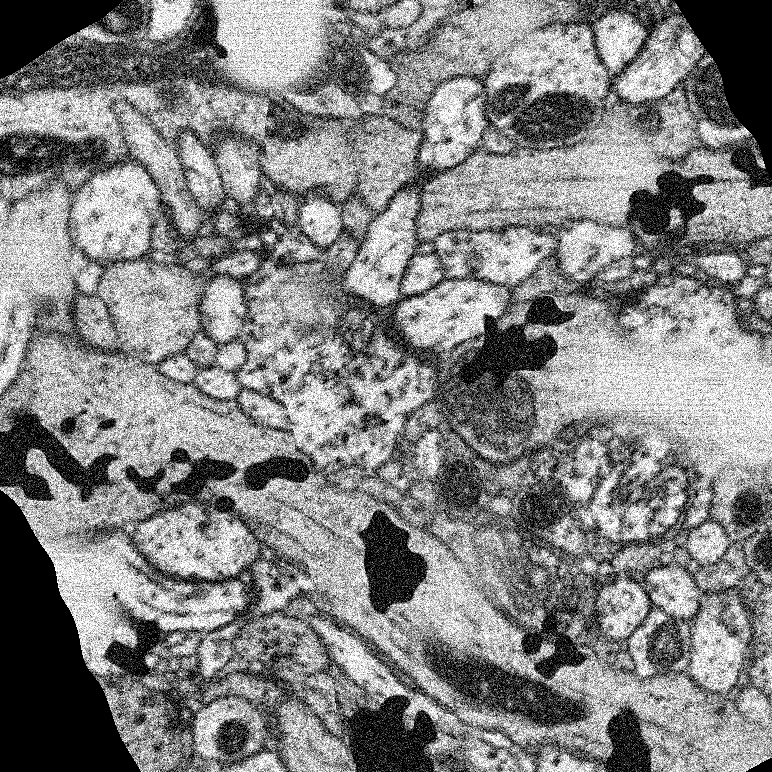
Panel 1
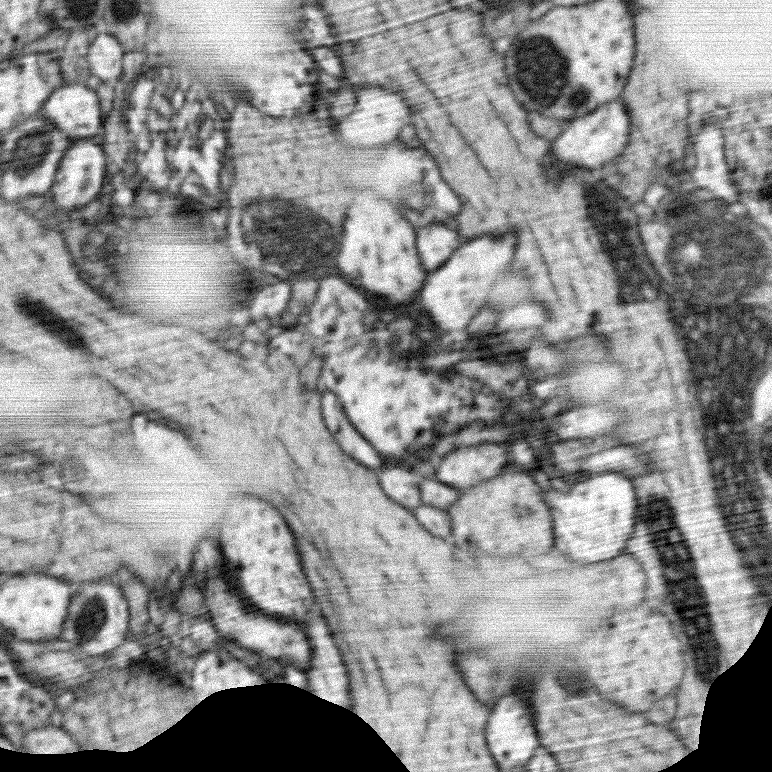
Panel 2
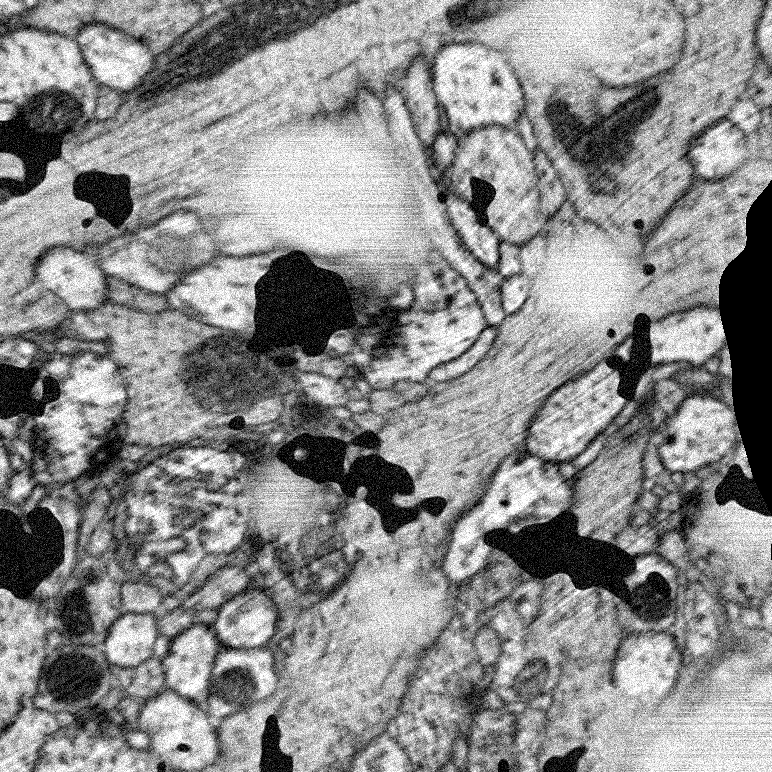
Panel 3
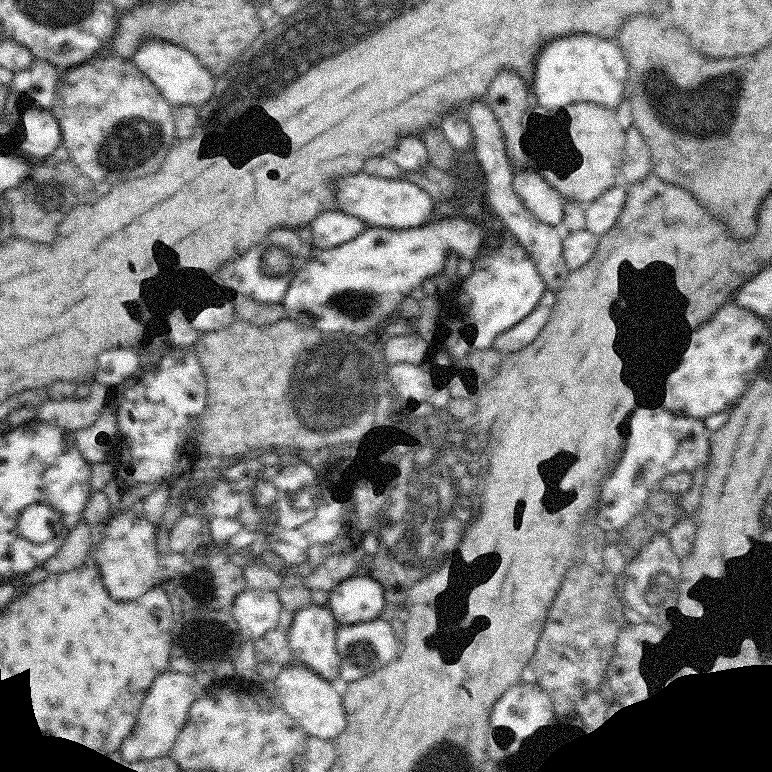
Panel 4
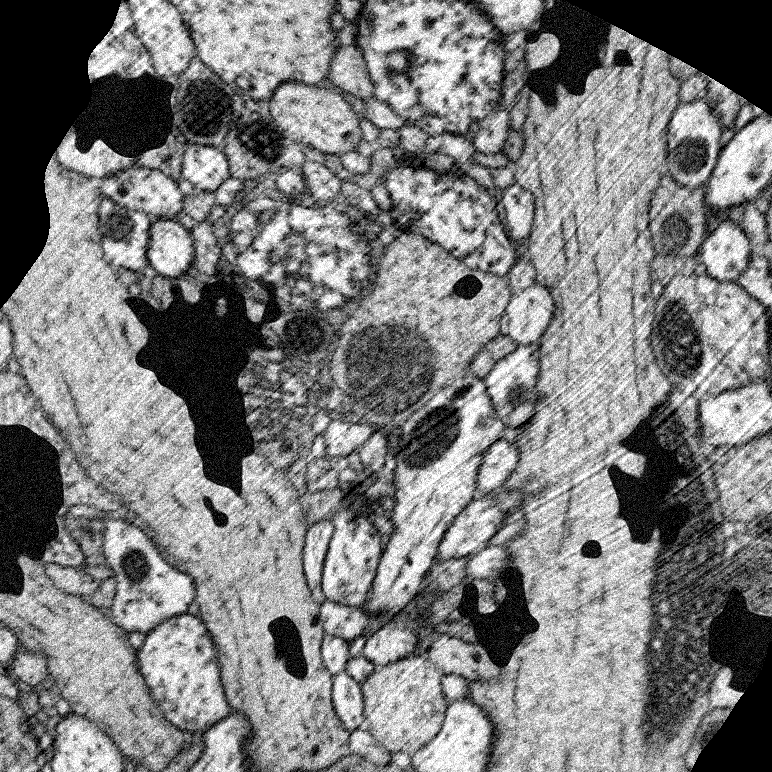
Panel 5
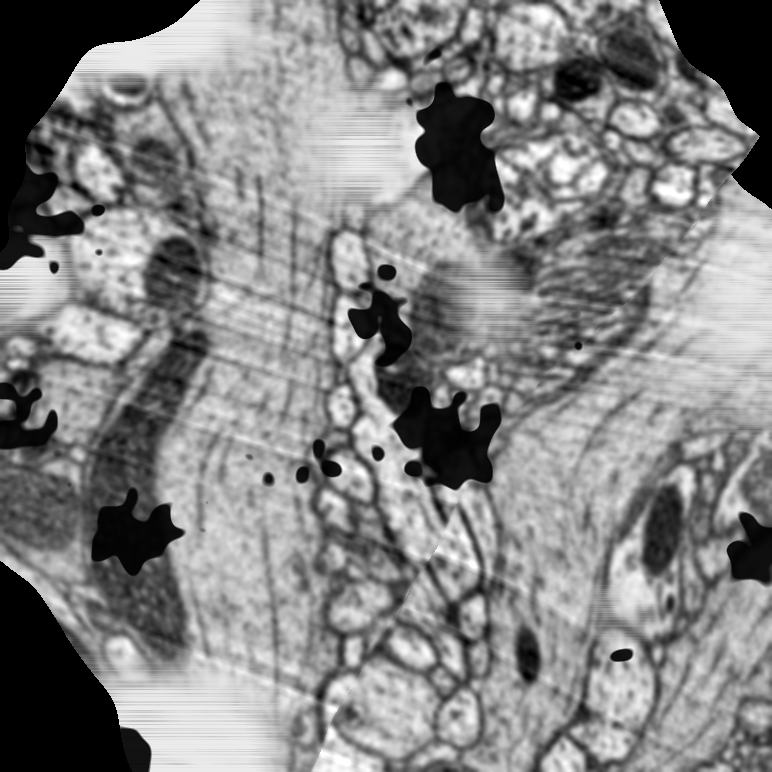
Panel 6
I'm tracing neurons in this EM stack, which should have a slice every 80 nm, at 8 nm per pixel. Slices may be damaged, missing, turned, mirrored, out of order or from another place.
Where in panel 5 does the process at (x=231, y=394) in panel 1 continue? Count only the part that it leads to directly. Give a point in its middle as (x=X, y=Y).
(x=335, y=654)

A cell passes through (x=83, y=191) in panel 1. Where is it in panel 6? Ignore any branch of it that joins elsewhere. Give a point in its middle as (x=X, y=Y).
(x=328, y=765)

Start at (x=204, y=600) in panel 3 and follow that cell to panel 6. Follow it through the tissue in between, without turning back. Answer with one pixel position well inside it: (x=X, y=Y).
(x=633, y=193)

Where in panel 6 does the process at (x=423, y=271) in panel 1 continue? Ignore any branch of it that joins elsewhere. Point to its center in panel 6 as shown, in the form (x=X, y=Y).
(x=341, y=402)

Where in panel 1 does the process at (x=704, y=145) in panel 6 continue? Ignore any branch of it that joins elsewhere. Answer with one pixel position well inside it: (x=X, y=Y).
(x=673, y=589)

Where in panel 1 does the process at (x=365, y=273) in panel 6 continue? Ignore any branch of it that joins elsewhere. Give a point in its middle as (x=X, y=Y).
(x=591, y=246)

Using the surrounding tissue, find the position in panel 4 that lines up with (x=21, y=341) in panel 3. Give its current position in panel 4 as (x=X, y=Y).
(x=112, y=353)

